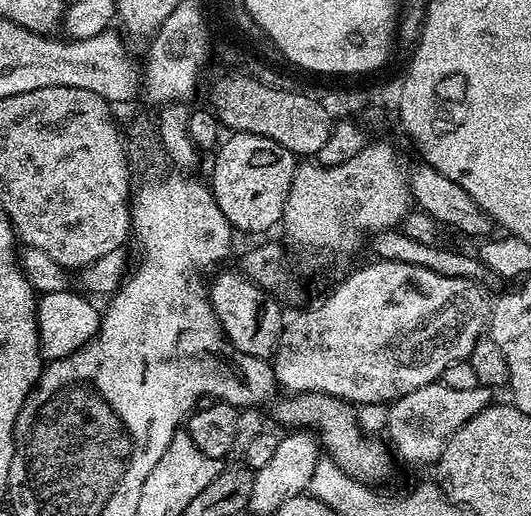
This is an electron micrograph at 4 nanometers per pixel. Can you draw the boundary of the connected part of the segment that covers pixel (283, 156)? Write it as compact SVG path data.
M234 132L223 139L214 158L212 191L231 229L239 233L266 232L273 224L275 227L282 219L284 202L292 186L296 156L272 138Z

